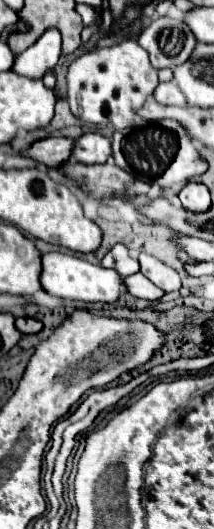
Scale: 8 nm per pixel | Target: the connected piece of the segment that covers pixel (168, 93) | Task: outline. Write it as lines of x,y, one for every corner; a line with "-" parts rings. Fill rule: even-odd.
161,82
155,92
153,92
155,100
159,104
167,104
167,106
185,106
187,100
183,96
183,92
179,92
175,82

